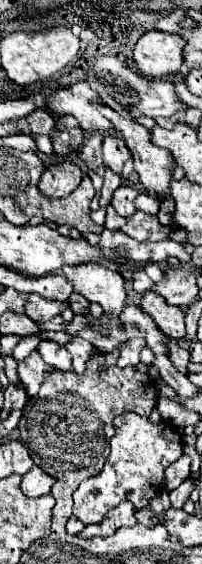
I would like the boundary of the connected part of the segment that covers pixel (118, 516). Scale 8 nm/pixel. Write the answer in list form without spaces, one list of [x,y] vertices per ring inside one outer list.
[[[122,501],[118,507],[114,507],[114,511],[110,511],[110,515],[106,515],[106,519],[102,519],[102,523],[86,525],[84,531],[78,533],[78,537],[82,539],[108,537],[108,535],[114,535],[120,527],[128,527],[128,525],[136,525],[134,505],[130,501]]]

